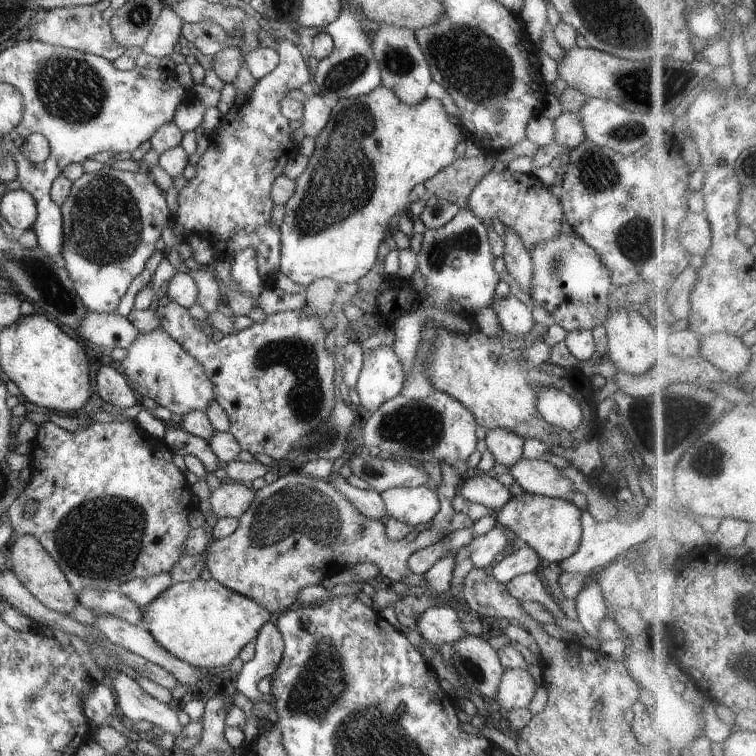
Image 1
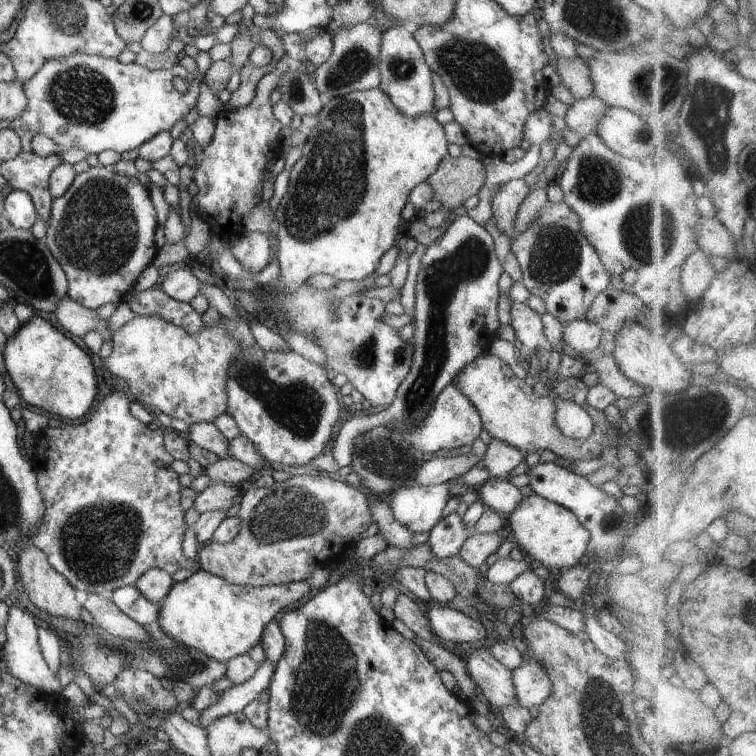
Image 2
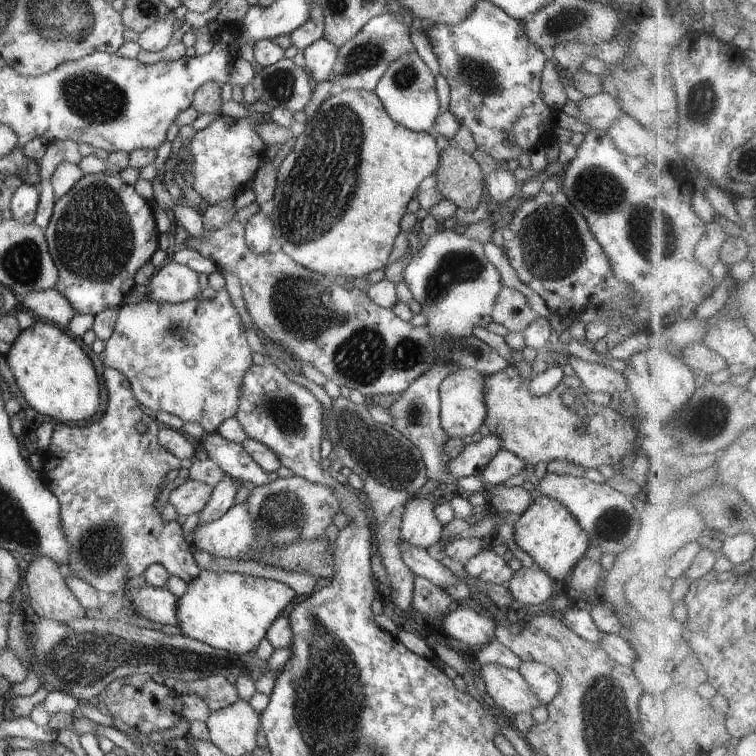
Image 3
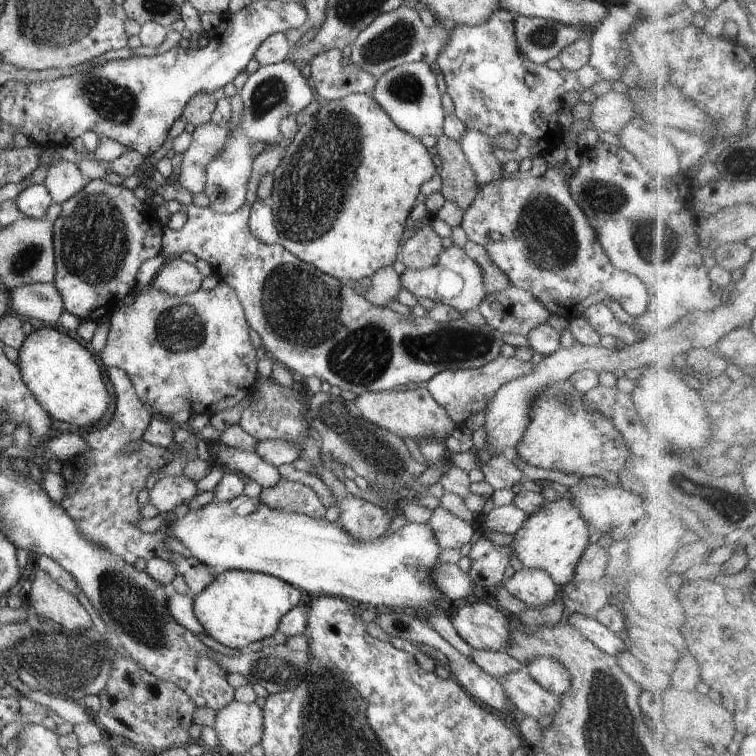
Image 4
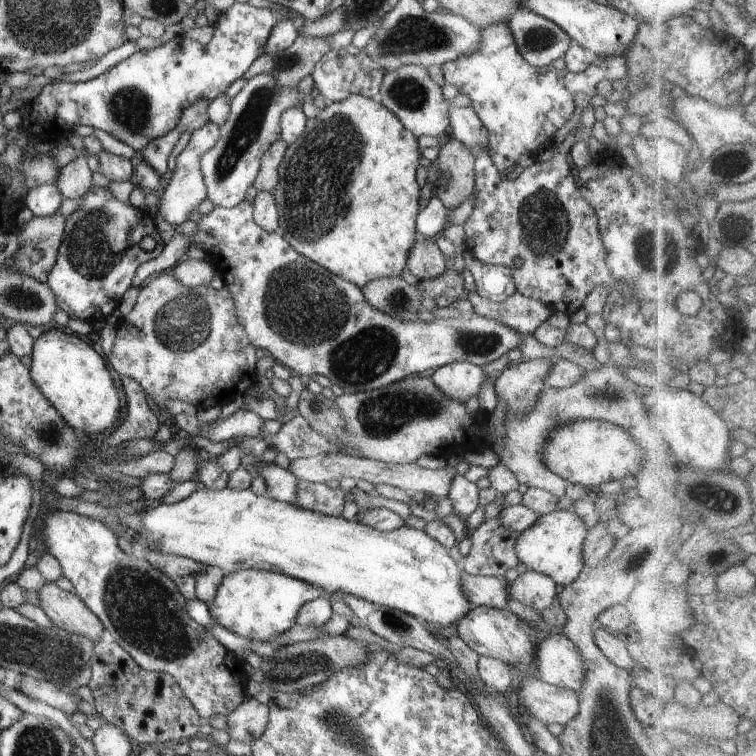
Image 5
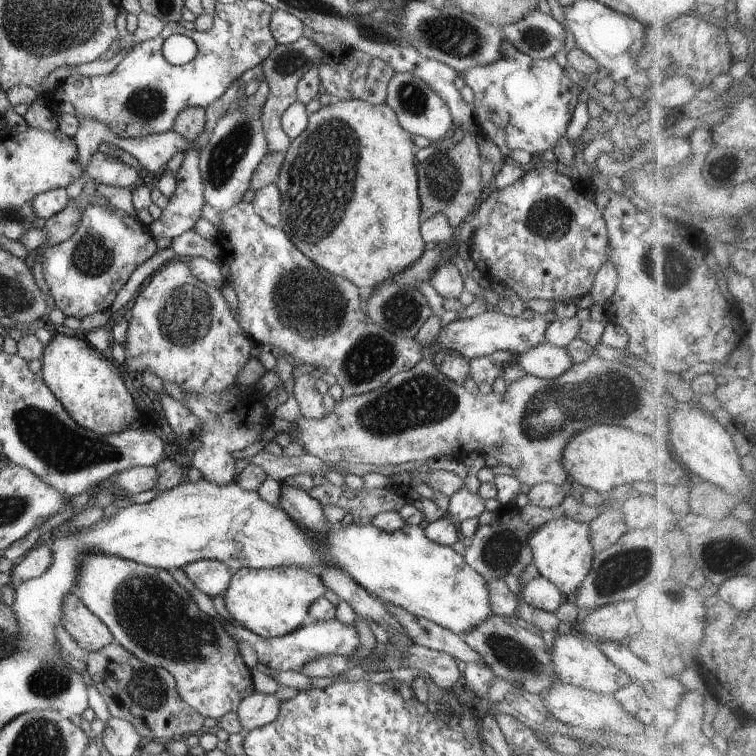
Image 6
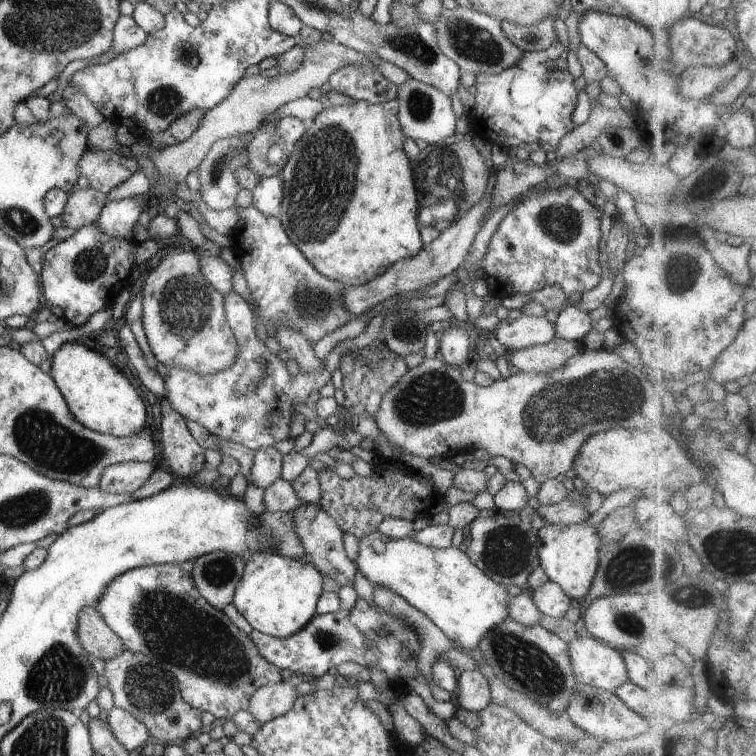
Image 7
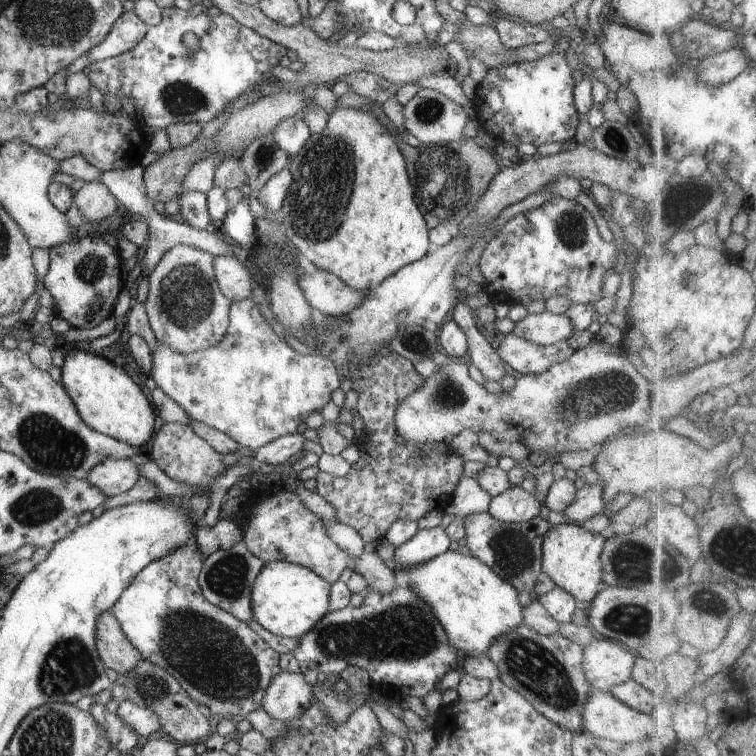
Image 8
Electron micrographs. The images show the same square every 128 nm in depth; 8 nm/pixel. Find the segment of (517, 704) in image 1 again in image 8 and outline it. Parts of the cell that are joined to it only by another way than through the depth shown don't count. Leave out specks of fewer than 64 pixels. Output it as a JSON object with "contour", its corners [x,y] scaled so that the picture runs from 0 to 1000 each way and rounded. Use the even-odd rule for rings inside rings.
{"contour":[[[788,844],[780,853],[772,856],[771,862],[770,885],[783,911],[807,914],[810,907],[823,906],[835,898],[843,869],[821,851],[815,851],[806,845]]]}

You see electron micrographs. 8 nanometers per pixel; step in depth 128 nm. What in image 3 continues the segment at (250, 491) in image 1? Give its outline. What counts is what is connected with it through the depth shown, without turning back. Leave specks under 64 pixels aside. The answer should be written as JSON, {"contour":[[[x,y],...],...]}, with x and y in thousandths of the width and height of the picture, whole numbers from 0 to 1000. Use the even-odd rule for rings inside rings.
{"contour":[[[254,634],[238,640],[222,656],[222,665],[228,667],[237,680],[262,680],[278,664],[283,644]]]}

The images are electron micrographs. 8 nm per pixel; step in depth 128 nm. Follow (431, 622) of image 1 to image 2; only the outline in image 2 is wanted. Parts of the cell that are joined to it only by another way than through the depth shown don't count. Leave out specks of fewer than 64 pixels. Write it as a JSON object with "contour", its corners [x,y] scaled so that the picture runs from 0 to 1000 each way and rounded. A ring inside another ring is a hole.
{"contour":[[[571,796],[566,800],[565,811],[567,829],[585,847],[624,852],[643,843],[639,820],[626,820],[606,806],[585,803],[581,798]]]}

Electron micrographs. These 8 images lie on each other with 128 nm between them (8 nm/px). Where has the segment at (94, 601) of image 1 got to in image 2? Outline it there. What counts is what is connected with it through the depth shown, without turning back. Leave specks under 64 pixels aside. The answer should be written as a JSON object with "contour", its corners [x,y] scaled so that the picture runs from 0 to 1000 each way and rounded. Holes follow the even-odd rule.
{"contour":[[[177,774],[155,778],[144,790],[167,815],[183,825],[198,828],[209,823],[213,798],[198,796],[196,791],[190,791]]]}

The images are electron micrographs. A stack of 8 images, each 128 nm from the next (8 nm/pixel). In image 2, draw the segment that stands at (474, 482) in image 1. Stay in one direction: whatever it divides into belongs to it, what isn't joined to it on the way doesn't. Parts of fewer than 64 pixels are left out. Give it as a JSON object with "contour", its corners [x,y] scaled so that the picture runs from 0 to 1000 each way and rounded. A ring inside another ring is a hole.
{"contour":[[[653,634],[640,638],[630,651],[634,661],[646,673],[671,683],[694,656],[690,656],[688,644],[683,644],[671,635]]]}

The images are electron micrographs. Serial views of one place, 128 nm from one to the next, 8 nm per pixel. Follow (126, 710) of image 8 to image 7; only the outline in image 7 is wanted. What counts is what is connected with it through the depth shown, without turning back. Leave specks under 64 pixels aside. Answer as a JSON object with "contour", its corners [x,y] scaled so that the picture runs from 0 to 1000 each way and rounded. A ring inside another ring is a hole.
{"contour":[[[151,935],[140,947],[143,960],[159,987],[164,987],[169,995],[189,987],[200,975],[198,968],[185,952],[172,947],[167,939]]]}

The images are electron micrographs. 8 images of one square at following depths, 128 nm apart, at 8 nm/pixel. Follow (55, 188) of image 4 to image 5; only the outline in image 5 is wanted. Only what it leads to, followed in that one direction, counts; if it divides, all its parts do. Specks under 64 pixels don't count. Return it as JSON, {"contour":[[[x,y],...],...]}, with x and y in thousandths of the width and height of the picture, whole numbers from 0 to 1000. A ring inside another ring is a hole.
{"contour":[[[103,200],[101,209],[79,225],[73,246],[85,263],[103,263],[114,258],[120,246],[123,229],[119,226],[115,204]]]}

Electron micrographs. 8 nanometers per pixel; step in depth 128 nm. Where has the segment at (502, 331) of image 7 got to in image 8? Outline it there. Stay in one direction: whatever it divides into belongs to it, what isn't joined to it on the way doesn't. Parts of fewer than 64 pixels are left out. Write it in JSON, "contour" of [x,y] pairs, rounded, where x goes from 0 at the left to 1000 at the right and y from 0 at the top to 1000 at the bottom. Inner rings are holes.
{"contour":[[[726,411],[717,415],[698,415],[681,429],[679,442],[712,456],[730,456],[750,450],[761,440],[758,423],[747,415],[735,417]]]}

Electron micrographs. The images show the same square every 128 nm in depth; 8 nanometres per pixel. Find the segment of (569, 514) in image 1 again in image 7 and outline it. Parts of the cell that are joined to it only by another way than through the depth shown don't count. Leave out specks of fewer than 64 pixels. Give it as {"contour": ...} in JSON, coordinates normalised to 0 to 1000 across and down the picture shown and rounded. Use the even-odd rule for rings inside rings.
{"contour":[[[776,690],[765,693],[722,693],[712,701],[709,725],[714,749],[725,767],[741,778],[766,799],[775,796],[778,780],[786,770],[796,720],[788,697]]]}

